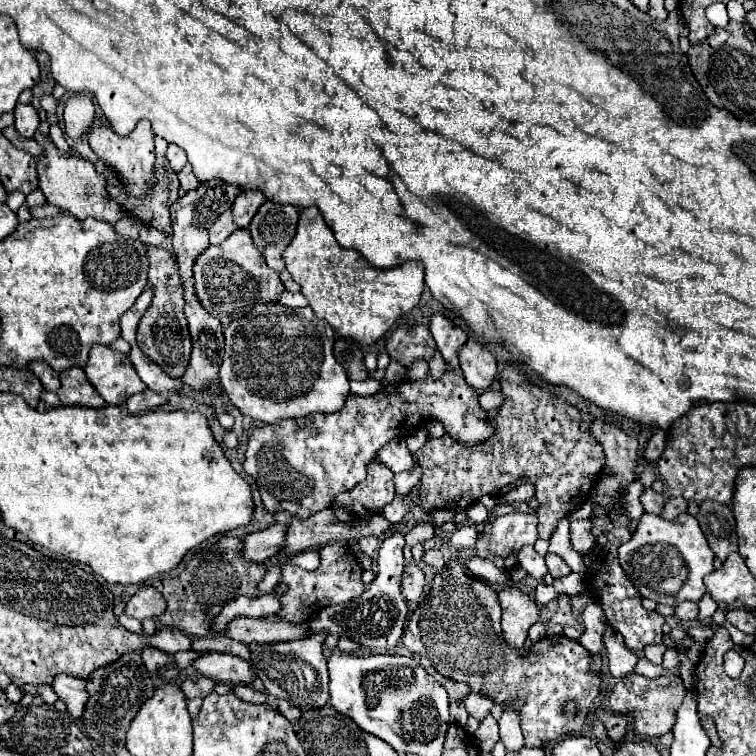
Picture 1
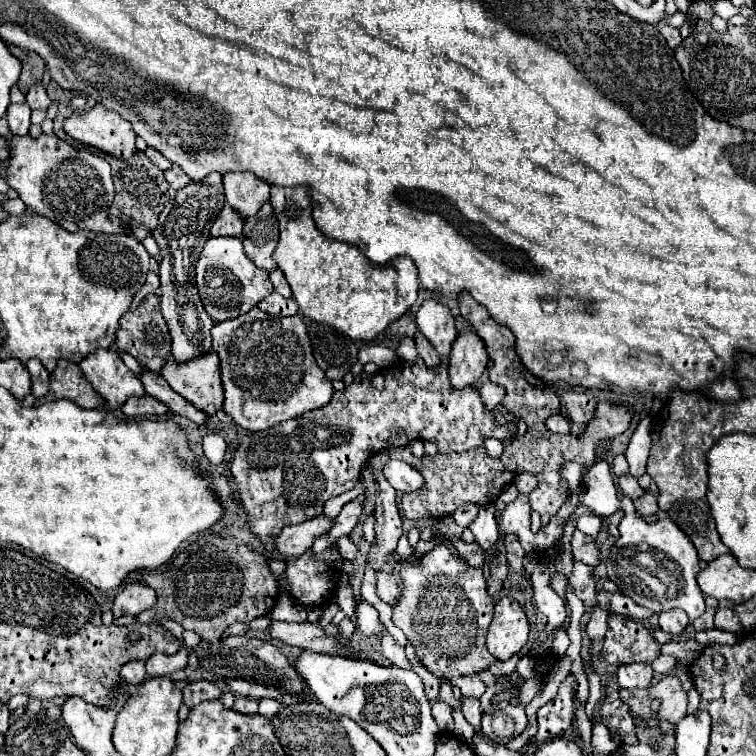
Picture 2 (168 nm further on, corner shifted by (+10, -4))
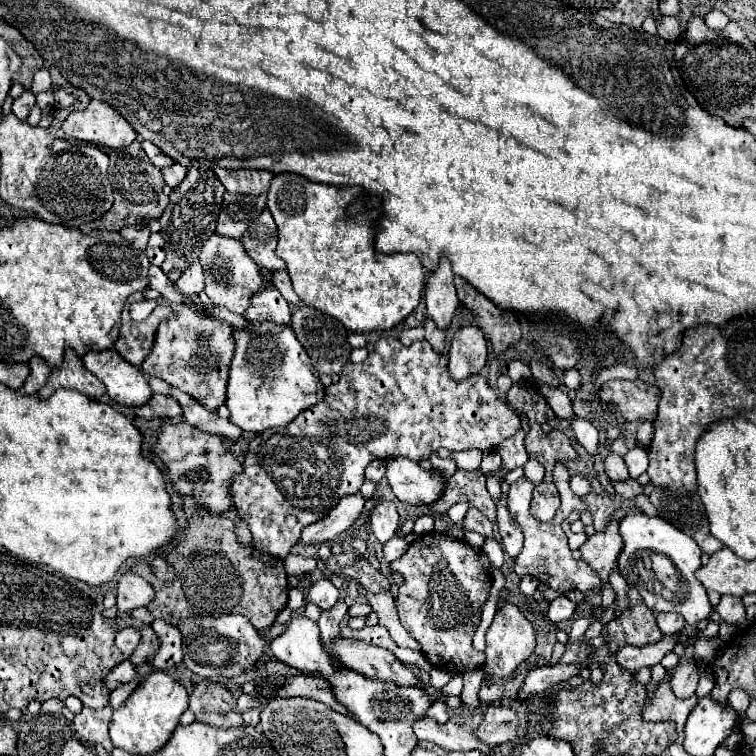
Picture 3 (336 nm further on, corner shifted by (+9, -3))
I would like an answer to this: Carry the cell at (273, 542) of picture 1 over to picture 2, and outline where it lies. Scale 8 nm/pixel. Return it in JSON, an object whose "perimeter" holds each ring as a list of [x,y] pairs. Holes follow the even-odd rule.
{"perimeter":[[[318,516],[314,520],[306,520],[302,524],[286,526],[276,538],[276,550],[286,556],[300,556],[308,552],[316,538],[330,532],[334,520],[328,516]]]}

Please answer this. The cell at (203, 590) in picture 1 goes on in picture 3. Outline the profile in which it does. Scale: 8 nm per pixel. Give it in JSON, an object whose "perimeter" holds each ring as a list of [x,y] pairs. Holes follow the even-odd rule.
{"perimeter":[[[183,499],[183,505],[185,505],[185,525],[183,525],[183,531],[181,531],[177,543],[173,545],[173,551],[169,553],[169,565],[173,567],[175,579],[161,581],[153,573],[151,565],[145,559],[137,561],[133,567],[133,571],[137,575],[141,575],[143,579],[147,579],[155,589],[155,599],[147,605],[149,611],[153,613],[153,617],[163,619],[171,625],[179,625],[179,621],[187,619],[187,617],[205,617],[205,615],[215,615],[215,613],[227,613],[227,615],[249,617],[255,629],[271,627],[277,613],[287,605],[287,591],[289,591],[287,585],[289,583],[287,583],[287,575],[283,569],[283,561],[269,553],[257,551],[253,545],[239,543],[239,539],[233,531],[235,521],[229,519],[229,515],[233,515],[233,511],[235,511],[233,505],[229,511],[225,511],[221,515],[207,511],[195,499]]]}

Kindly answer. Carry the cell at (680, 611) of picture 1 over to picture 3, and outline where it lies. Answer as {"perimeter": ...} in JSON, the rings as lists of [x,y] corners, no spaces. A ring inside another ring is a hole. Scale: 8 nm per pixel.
{"perimeter":[[[657,613],[657,625],[663,635],[675,635],[685,629],[685,619],[679,613]]]}

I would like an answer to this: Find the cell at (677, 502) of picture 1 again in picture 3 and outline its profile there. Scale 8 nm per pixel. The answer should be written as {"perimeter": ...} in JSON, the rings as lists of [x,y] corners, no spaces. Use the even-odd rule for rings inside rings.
{"perimeter":[[[627,479],[623,483],[613,483],[617,495],[621,495],[623,499],[629,499],[629,501],[635,501],[639,495],[643,495],[643,487],[635,481],[635,479]]]}

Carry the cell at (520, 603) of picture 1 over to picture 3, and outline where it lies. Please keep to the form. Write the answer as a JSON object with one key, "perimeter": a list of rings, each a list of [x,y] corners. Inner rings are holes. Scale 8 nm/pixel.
{"perimeter":[[[505,603],[501,609],[497,609],[493,625],[487,631],[487,647],[485,647],[485,665],[483,669],[495,677],[509,677],[517,665],[521,665],[523,661],[527,661],[527,657],[533,653],[535,649],[535,629],[531,625],[531,621],[511,603]]]}

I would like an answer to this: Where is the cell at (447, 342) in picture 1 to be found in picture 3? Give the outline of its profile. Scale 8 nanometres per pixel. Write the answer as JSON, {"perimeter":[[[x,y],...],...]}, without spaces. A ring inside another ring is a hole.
{"perimeter":[[[445,257],[439,261],[437,271],[429,275],[427,291],[425,291],[425,305],[427,305],[427,317],[435,321],[439,329],[447,329],[451,325],[459,299],[455,295],[451,263]]]}

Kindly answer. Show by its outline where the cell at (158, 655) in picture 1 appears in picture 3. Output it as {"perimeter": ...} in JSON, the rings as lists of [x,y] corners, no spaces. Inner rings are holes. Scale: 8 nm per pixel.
{"perimeter":[[[125,659],[123,663],[119,663],[119,667],[113,667],[113,671],[105,677],[105,683],[107,687],[117,689],[119,685],[125,685],[135,677],[137,677],[137,667],[129,659]]]}

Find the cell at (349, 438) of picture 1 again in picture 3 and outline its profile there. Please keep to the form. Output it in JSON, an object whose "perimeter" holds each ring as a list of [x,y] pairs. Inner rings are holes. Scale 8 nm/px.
{"perimeter":[[[383,335],[375,345],[375,353],[361,365],[347,363],[343,367],[341,379],[325,389],[323,403],[303,411],[285,429],[267,429],[251,439],[243,471],[237,473],[231,483],[231,495],[239,517],[249,525],[255,549],[285,559],[299,541],[303,527],[323,519],[327,505],[335,505],[343,495],[361,489],[363,469],[373,459],[403,455],[411,461],[419,461],[429,459],[429,455],[441,447],[451,451],[489,451],[519,429],[519,415],[501,401],[497,391],[491,389],[481,375],[471,375],[455,383],[447,375],[447,357],[437,355],[427,341],[405,347],[399,339]]]}

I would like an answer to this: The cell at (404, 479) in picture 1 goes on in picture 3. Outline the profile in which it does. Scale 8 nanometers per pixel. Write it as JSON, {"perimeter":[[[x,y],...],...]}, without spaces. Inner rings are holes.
{"perimeter":[[[381,501],[375,505],[369,513],[369,523],[371,523],[371,533],[381,541],[389,541],[397,537],[399,533],[399,513],[395,509],[393,501]]]}

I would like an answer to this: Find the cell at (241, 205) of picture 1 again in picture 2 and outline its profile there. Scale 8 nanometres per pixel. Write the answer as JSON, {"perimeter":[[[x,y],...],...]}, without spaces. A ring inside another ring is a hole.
{"perimeter":[[[252,172],[224,174],[224,192],[228,204],[242,216],[254,216],[270,198],[270,184]]]}

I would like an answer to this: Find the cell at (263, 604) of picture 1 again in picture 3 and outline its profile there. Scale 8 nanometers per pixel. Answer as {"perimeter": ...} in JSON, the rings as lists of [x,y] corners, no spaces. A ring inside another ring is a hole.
{"perimeter":[[[155,619],[151,627],[157,631],[157,635],[161,639],[161,649],[157,651],[157,655],[153,659],[153,667],[163,669],[163,671],[177,667],[183,661],[183,651],[181,651],[183,635],[181,635],[181,631],[177,627],[171,627],[169,623],[163,623],[163,619]]]}

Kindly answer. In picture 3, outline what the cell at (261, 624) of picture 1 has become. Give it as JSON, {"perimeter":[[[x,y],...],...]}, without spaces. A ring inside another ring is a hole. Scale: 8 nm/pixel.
{"perimeter":[[[337,637],[331,641],[331,655],[345,667],[351,667],[367,677],[393,681],[397,685],[423,687],[417,675],[409,667],[405,667],[389,649],[375,647],[357,639]]]}

